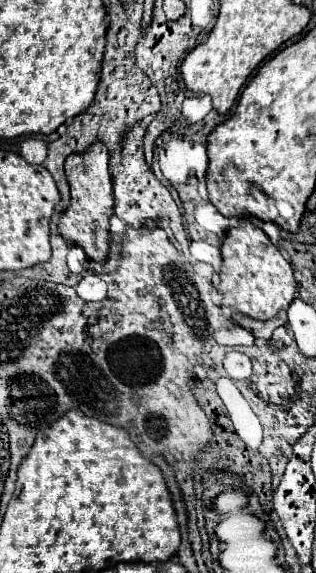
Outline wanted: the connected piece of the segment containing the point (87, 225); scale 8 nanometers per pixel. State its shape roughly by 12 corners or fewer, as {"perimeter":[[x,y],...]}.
{"perimeter":[[107,149],[67,157],[59,235],[103,265],[113,185]]}

